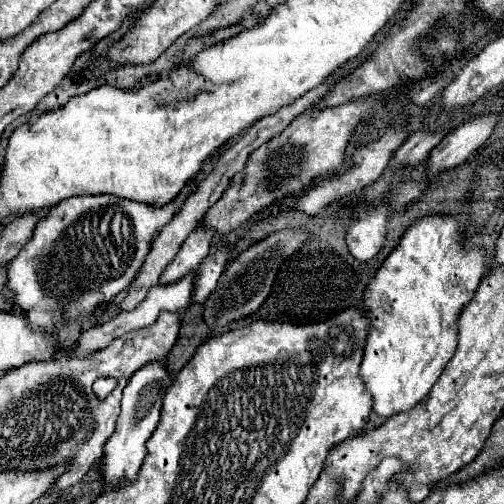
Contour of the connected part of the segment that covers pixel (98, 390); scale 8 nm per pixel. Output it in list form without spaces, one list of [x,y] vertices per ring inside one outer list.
[[[97,379],[95,383],[93,383],[93,391],[95,391],[95,395],[97,397],[107,397],[111,391],[113,391],[113,387],[115,387],[115,379]]]

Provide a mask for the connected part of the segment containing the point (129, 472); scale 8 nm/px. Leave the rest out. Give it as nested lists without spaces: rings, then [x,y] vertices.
[[[151,361],[137,369],[133,377],[129,379],[127,387],[123,389],[123,401],[121,401],[121,415],[117,419],[115,433],[111,439],[105,443],[105,457],[103,457],[103,477],[105,477],[105,487],[115,487],[127,481],[135,479],[135,473],[139,471],[145,453],[147,453],[147,439],[153,435],[157,423],[159,423],[159,411],[161,411],[161,401],[171,385],[169,371],[165,367],[165,361]]]

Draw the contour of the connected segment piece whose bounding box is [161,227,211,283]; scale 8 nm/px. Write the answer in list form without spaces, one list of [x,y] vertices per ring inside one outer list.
[[[201,227],[193,229],[193,233],[183,241],[175,259],[163,271],[161,283],[175,283],[181,277],[185,277],[191,269],[197,269],[199,263],[209,255],[209,243],[211,243],[211,233],[203,231]]]

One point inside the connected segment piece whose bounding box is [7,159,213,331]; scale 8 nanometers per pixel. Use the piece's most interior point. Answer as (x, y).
(89, 248)

